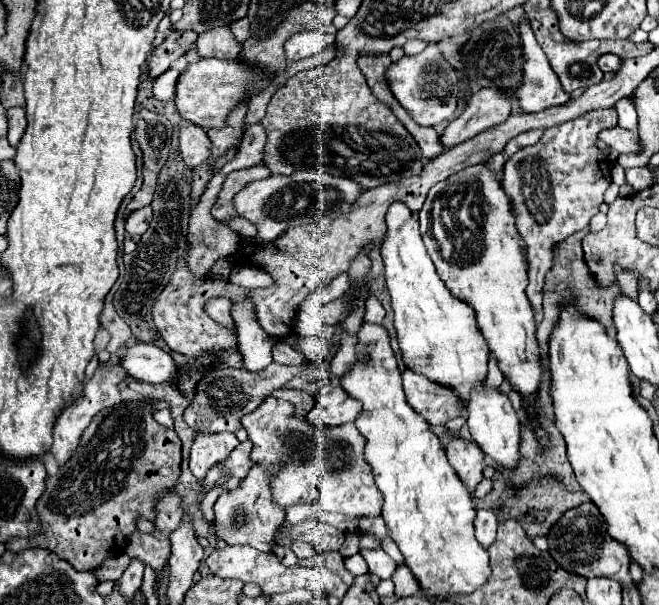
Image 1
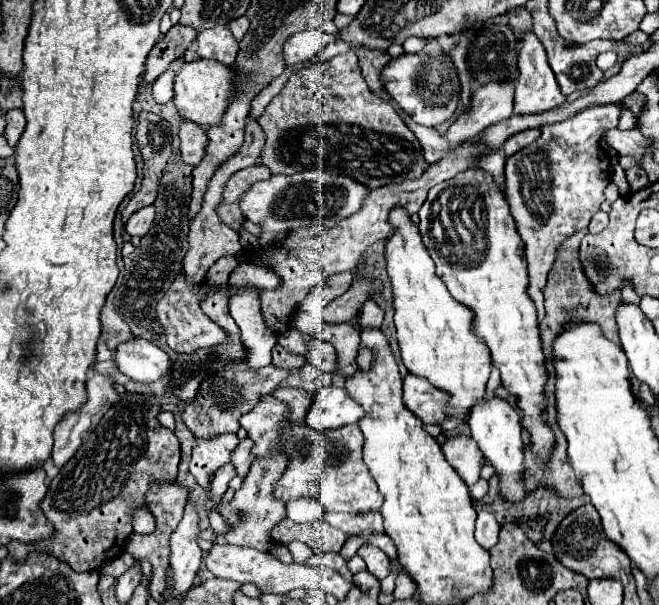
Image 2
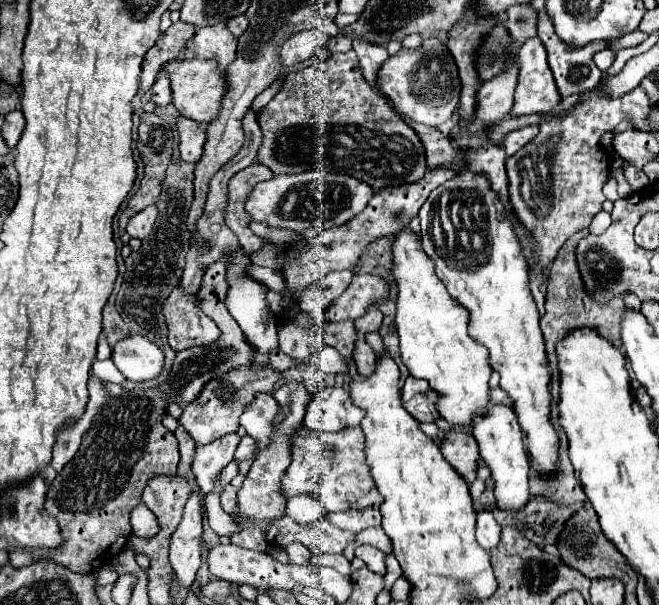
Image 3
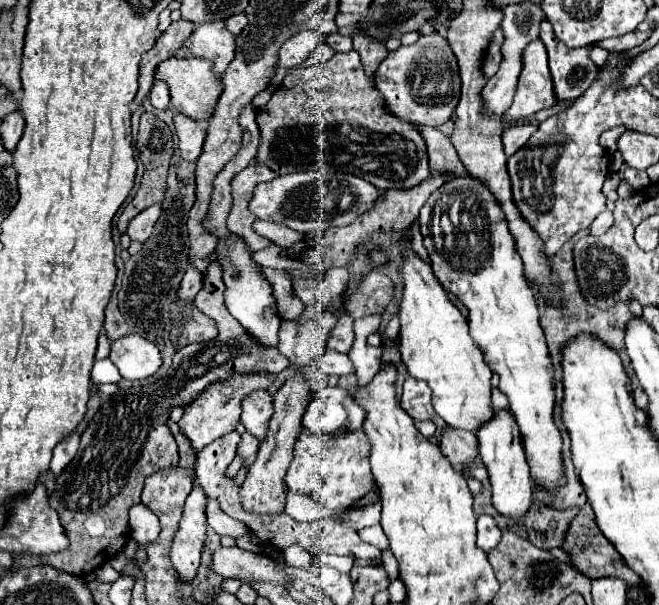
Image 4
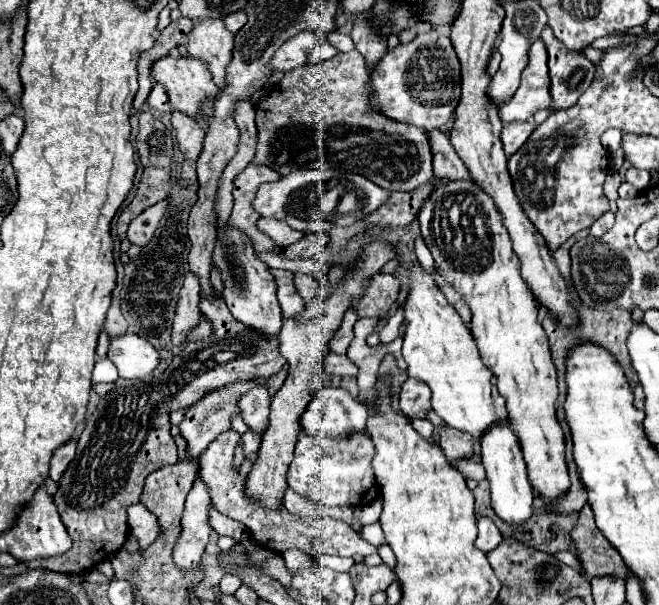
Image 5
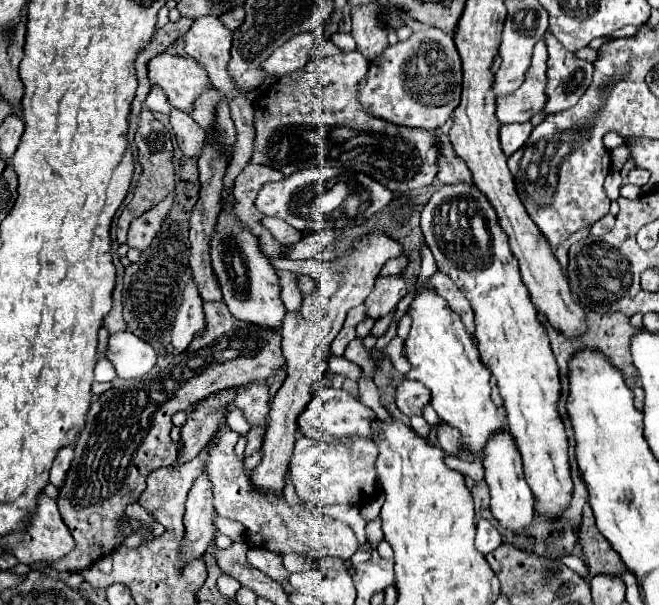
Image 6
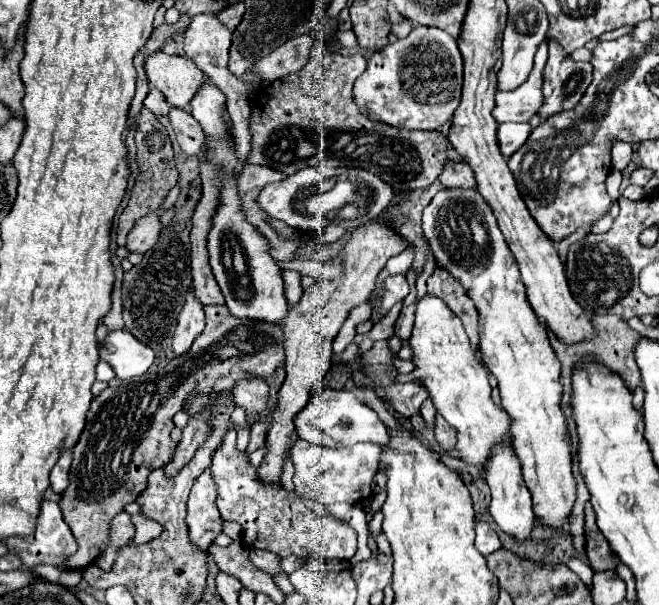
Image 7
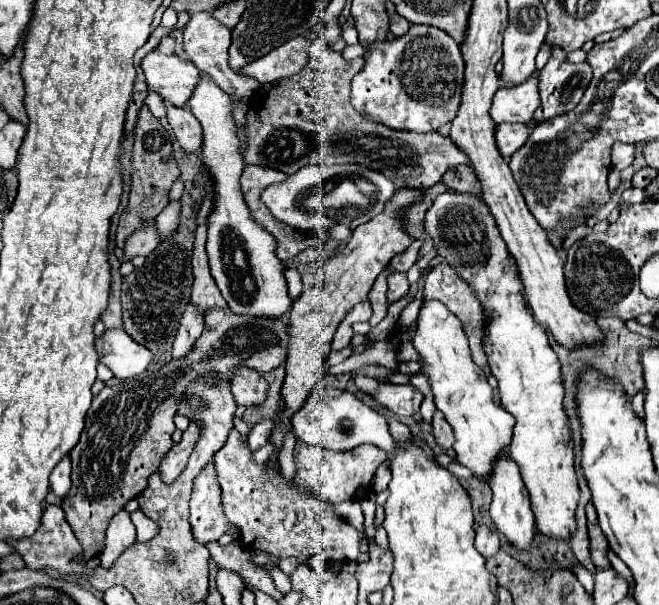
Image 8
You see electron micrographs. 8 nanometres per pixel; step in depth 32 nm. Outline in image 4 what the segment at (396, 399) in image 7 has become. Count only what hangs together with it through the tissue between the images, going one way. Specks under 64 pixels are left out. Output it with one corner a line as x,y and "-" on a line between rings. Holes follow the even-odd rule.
406,378
404,382
404,392
400,406
414,418
414,420
432,420
436,416
432,408
432,392
428,384
416,378

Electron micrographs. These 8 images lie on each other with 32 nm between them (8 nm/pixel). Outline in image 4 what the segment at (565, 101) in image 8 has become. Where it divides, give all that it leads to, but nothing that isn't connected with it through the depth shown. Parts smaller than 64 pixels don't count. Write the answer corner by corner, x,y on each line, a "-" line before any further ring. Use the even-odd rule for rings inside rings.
548,20
540,24
540,40
548,50
550,72
558,100
576,100
598,80
598,68
590,60
590,50
594,46
574,50
566,48
566,44
560,44
560,40
556,40
556,34
552,32
552,24
548,24

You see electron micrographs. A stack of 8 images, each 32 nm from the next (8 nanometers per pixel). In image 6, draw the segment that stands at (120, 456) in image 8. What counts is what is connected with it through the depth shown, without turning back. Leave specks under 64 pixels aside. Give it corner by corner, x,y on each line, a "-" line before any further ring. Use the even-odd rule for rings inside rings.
224,302
202,304
202,308
206,314
206,324
208,324
206,334
200,338
194,338
190,348
174,356
174,360
156,378
148,376
144,380
136,380
132,386
126,386
126,388
110,388
98,398
98,402
92,404
86,416
86,426
76,440
76,456
72,460
64,486
60,488
58,498
56,498
62,520
68,526
76,546
68,556
60,558
58,564
44,562
44,566
50,566
60,572
82,572
90,568
96,560
114,552
122,544
122,534
120,534
118,524
120,524
120,518
126,516
124,512
126,506
138,502
138,496
142,494
146,486
146,476
152,470
168,466
176,462
178,458
178,448
174,446
170,438
170,430
172,430
170,418
174,412
190,408
194,402
218,390
232,388
238,384
248,384
248,382
264,382
268,376
276,374
286,364
280,352
280,332
272,332
266,328
258,328
254,324
244,324
242,320
236,320
228,312
228,306

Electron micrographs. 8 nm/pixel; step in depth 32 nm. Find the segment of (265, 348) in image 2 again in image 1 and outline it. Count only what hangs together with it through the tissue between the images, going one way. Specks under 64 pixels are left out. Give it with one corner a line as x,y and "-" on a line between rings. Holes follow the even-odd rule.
248,300
232,306
232,318
238,324
238,350
244,358
244,366
250,372
260,372
272,362
274,338
268,336
256,322
252,304

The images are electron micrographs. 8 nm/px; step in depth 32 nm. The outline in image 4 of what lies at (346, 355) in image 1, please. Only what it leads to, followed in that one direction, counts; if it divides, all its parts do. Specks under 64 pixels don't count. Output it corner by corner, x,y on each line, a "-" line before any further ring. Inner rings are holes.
340,318
338,324
330,330
330,338
328,338
328,346
342,352
342,354
348,354
350,348
352,348
352,342
354,342
354,330
352,330
352,318

